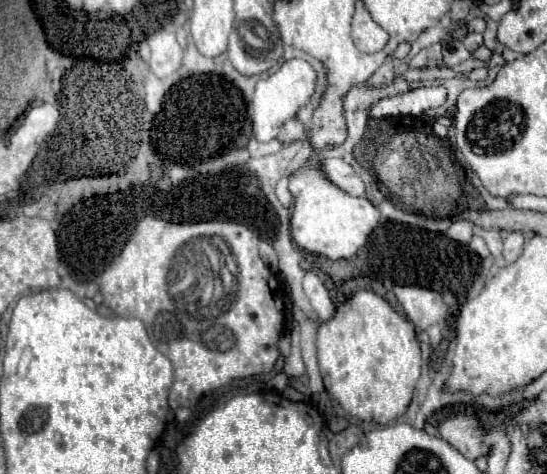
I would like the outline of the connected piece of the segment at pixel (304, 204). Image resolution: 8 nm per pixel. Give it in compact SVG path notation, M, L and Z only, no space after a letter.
M309 159L301 169L293 173L289 189L295 197L291 215L291 237L309 253L319 253L329 259L353 257L365 245L367 237L379 223L381 213L367 197L351 197L337 189L323 177L313 159Z

